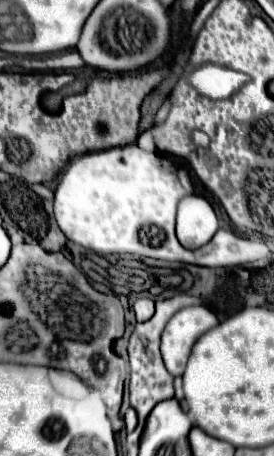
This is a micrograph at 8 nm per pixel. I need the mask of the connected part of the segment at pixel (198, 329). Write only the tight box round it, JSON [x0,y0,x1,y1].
[162,306,218,376]

